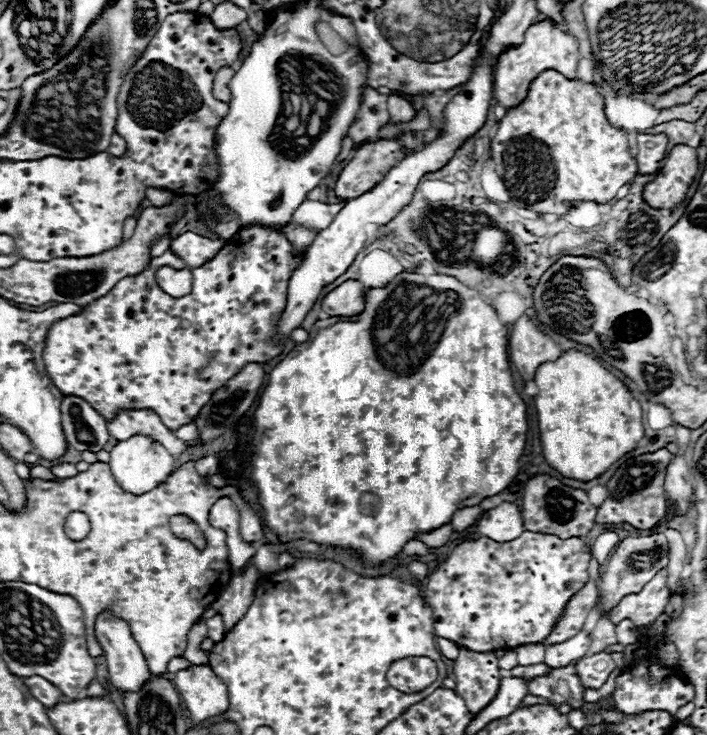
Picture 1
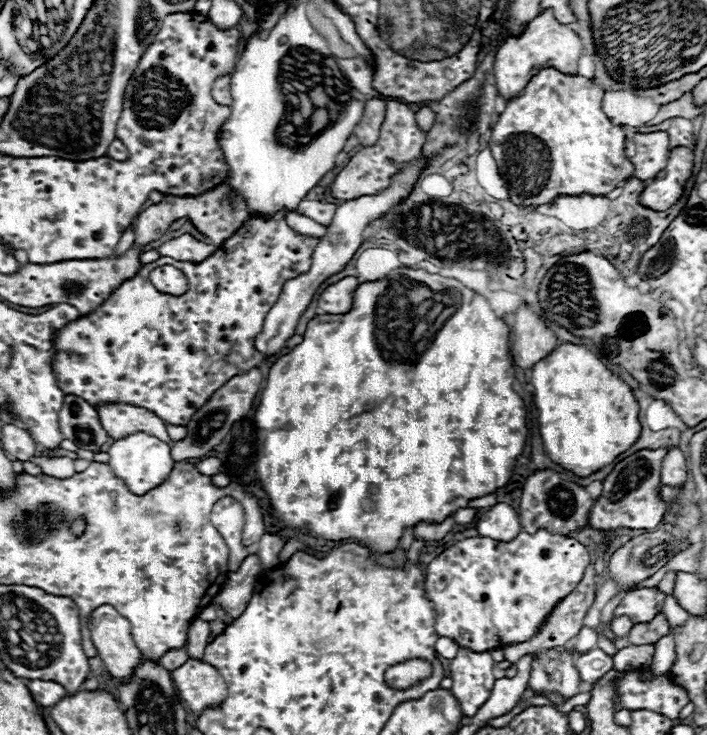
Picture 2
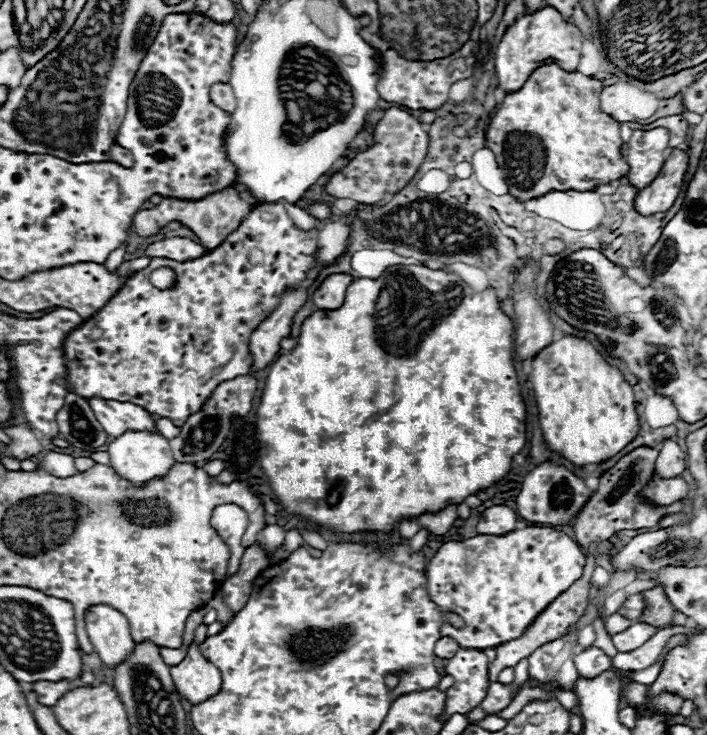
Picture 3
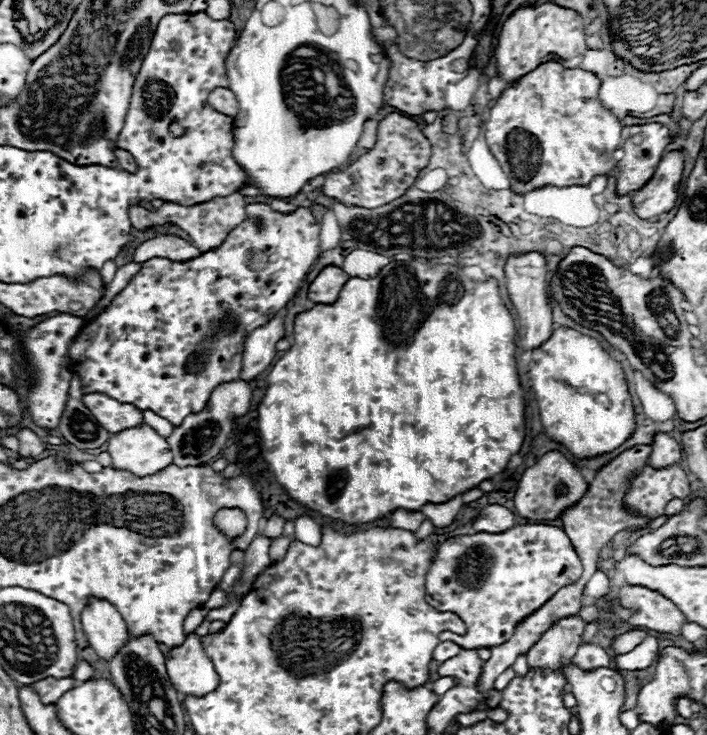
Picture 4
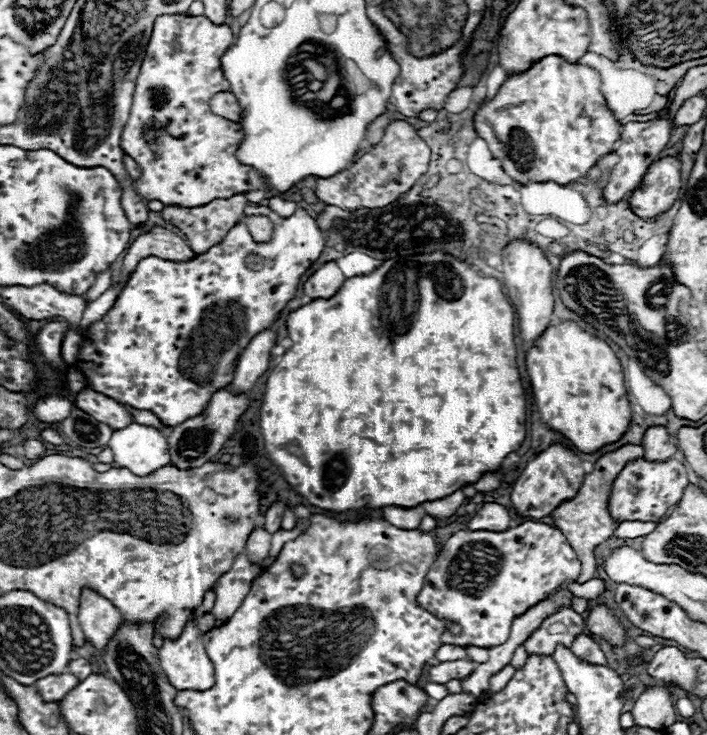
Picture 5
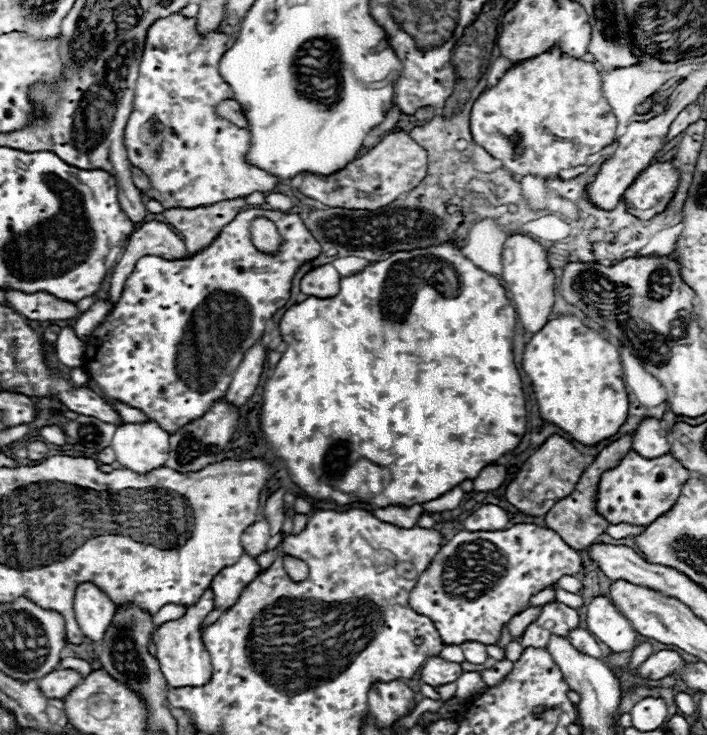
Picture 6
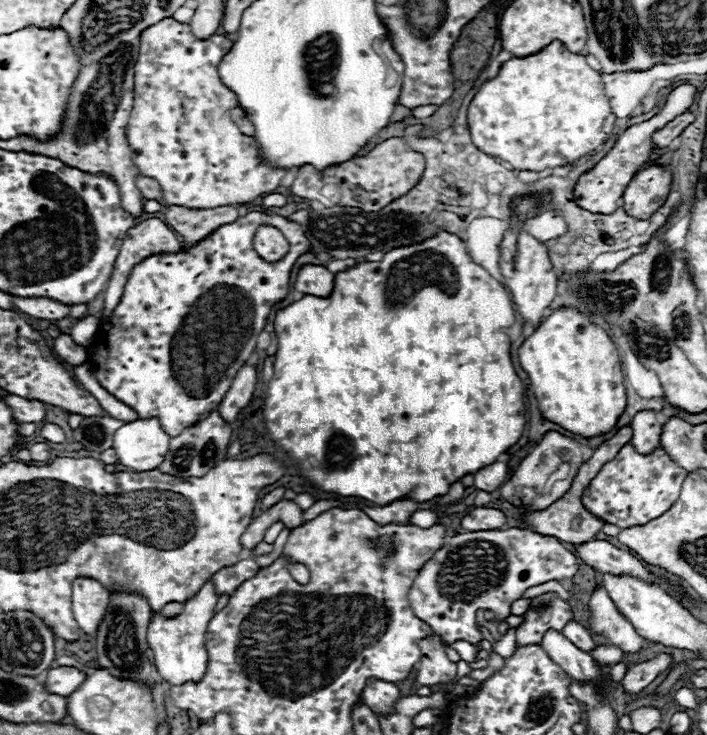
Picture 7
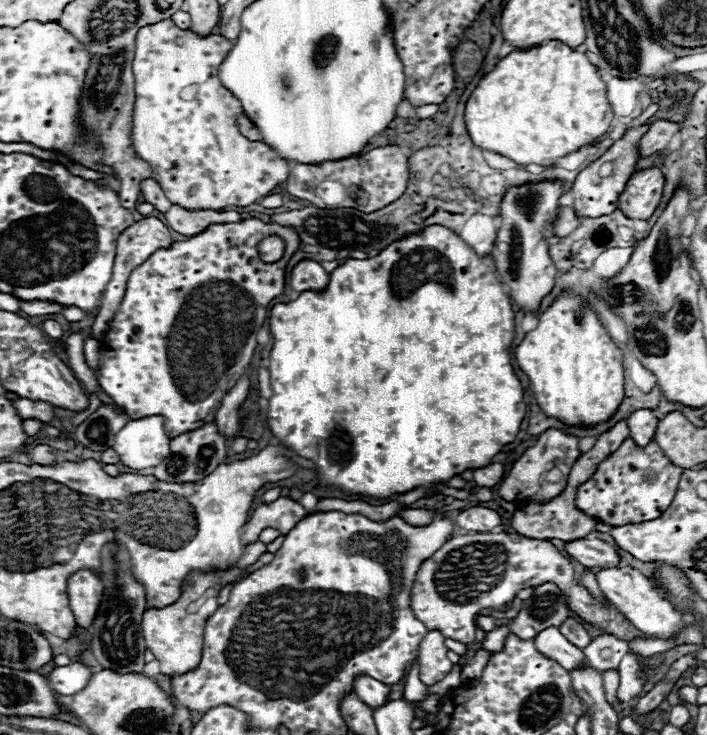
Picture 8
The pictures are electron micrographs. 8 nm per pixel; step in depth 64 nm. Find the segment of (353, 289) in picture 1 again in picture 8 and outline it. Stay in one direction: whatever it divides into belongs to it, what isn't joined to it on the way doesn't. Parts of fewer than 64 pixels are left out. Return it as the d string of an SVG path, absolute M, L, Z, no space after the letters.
M314 260L298 262L290 272L290 286L296 292L306 290L324 290L328 284L328 272Z

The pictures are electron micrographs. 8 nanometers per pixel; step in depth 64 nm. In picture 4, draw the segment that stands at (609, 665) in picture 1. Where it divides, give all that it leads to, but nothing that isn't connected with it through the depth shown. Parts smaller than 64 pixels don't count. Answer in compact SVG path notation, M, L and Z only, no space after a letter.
M580 642L576 654L574 654L574 662L584 668L584 670L592 670L592 668L608 668L610 658L606 654L604 648L600 648L594 642Z

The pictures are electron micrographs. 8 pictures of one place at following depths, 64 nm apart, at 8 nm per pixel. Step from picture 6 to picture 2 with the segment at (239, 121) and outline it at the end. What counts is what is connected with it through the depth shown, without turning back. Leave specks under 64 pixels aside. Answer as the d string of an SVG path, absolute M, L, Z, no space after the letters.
M230 76L218 78L212 86L212 98L222 106L232 106L232 94L230 94Z

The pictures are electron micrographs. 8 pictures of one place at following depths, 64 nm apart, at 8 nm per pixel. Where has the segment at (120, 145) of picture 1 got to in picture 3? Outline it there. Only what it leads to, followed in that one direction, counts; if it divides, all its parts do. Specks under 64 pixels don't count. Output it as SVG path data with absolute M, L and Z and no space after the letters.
M114 144L112 150L110 150L110 154L112 154L112 160L114 160L116 164L120 164L120 166L124 166L124 168L132 168L132 166L134 166L134 158L132 158L130 152L124 150L122 146Z

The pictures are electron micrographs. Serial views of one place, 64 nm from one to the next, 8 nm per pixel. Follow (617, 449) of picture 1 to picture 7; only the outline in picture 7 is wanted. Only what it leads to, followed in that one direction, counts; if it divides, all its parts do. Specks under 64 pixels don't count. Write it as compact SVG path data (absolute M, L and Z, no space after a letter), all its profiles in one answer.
M564 306L552 310L552 314L546 316L540 322L540 326L532 332L532 336L528 336L524 344L518 348L518 360L522 370L530 378L530 386L538 400L538 408L542 416L574 434L580 434L584 438L604 434L616 426L618 416L626 408L626 390L622 380L618 348L610 340L610 336L590 320L588 314L576 308Z

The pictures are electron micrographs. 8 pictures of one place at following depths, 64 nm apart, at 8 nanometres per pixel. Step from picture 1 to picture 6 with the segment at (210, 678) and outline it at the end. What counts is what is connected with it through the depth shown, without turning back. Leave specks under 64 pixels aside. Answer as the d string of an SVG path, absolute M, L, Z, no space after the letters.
M204 590L200 600L194 606L188 606L188 612L178 618L160 624L152 632L152 644L156 646L156 660L160 664L160 672L166 678L168 686L172 688L182 688L182 686L204 686L210 680L212 674L212 664L210 656L204 648L202 634L204 634L204 620L206 616L214 610L214 594L212 590Z

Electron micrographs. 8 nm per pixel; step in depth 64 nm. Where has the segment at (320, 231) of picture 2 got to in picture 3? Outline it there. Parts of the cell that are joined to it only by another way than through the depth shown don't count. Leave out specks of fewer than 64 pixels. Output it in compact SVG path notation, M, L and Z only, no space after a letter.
M286 206L286 212L290 214L290 218L300 226L300 228L320 228L322 222L318 222L316 218L312 218L308 212L304 212L302 208L298 206Z

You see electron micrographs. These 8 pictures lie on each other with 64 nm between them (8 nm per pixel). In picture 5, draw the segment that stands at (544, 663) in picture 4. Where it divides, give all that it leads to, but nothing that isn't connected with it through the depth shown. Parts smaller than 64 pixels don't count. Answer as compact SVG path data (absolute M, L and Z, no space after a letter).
M560 608L530 634L530 638L524 642L524 648L528 654L552 654L558 642L572 646L574 636L580 632L584 632L584 618L572 608Z

